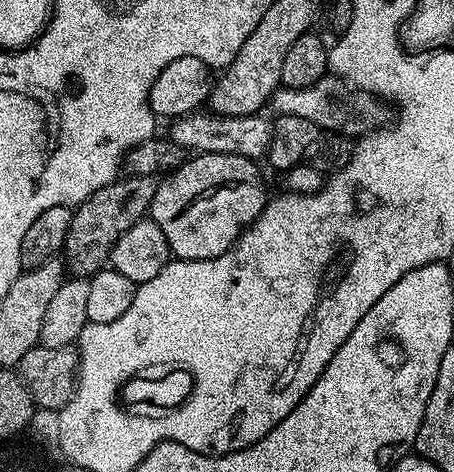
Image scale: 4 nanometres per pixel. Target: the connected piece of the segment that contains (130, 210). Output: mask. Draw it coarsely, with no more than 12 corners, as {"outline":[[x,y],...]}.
{"outline":[[130,174],[74,210],[65,269],[90,278],[141,218],[160,178]]}

